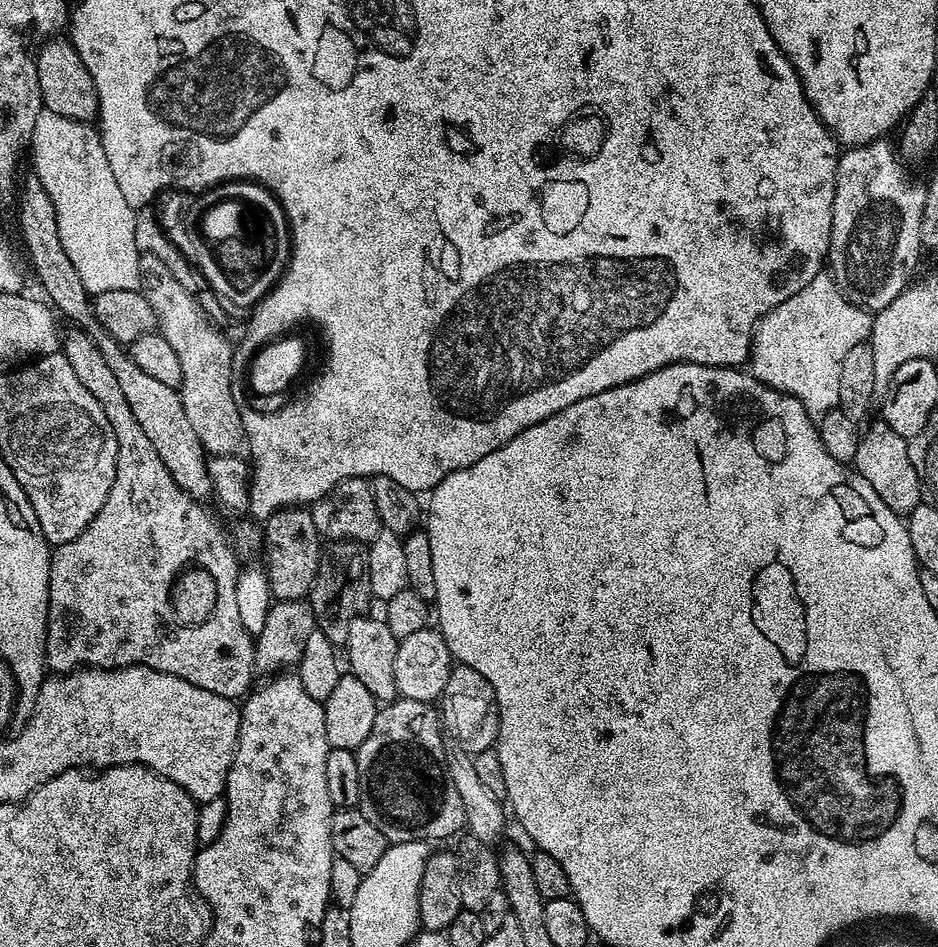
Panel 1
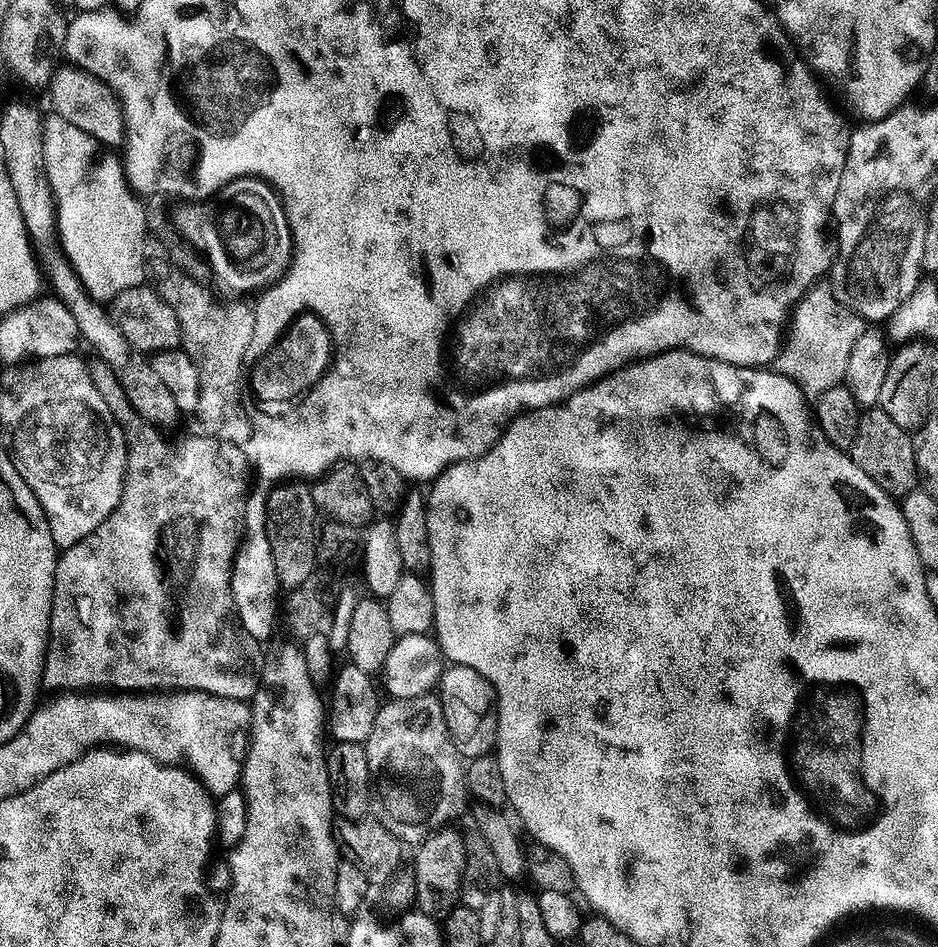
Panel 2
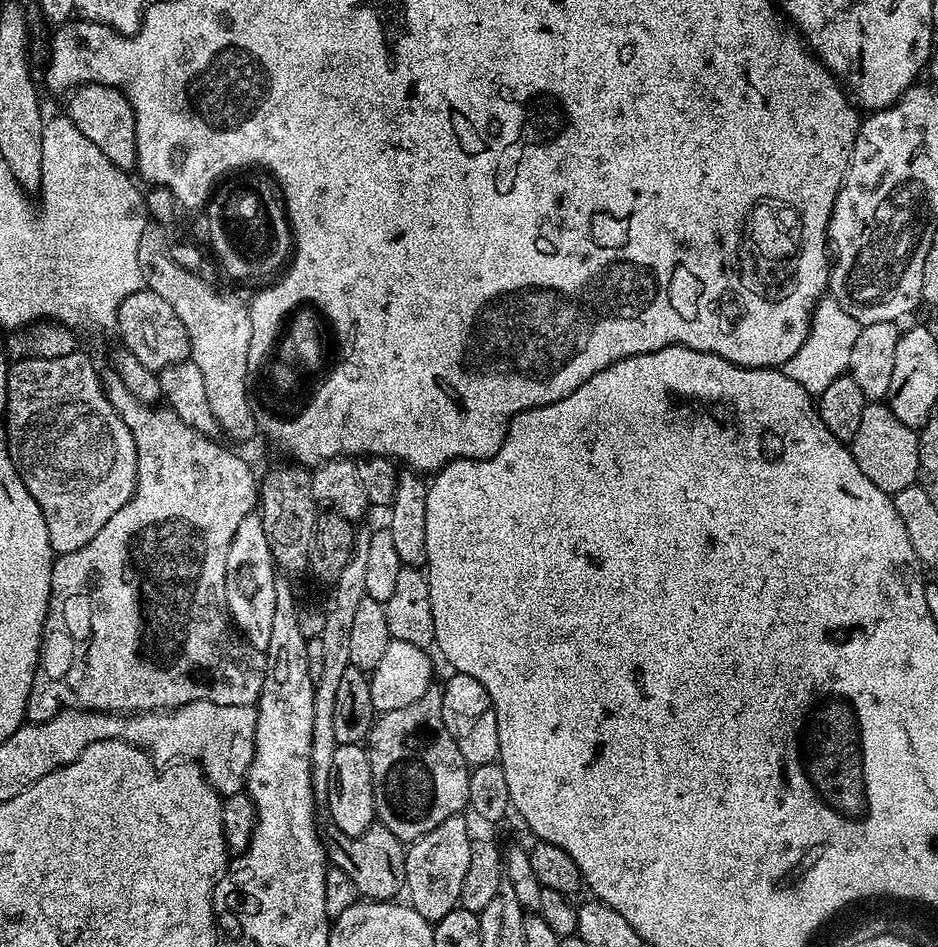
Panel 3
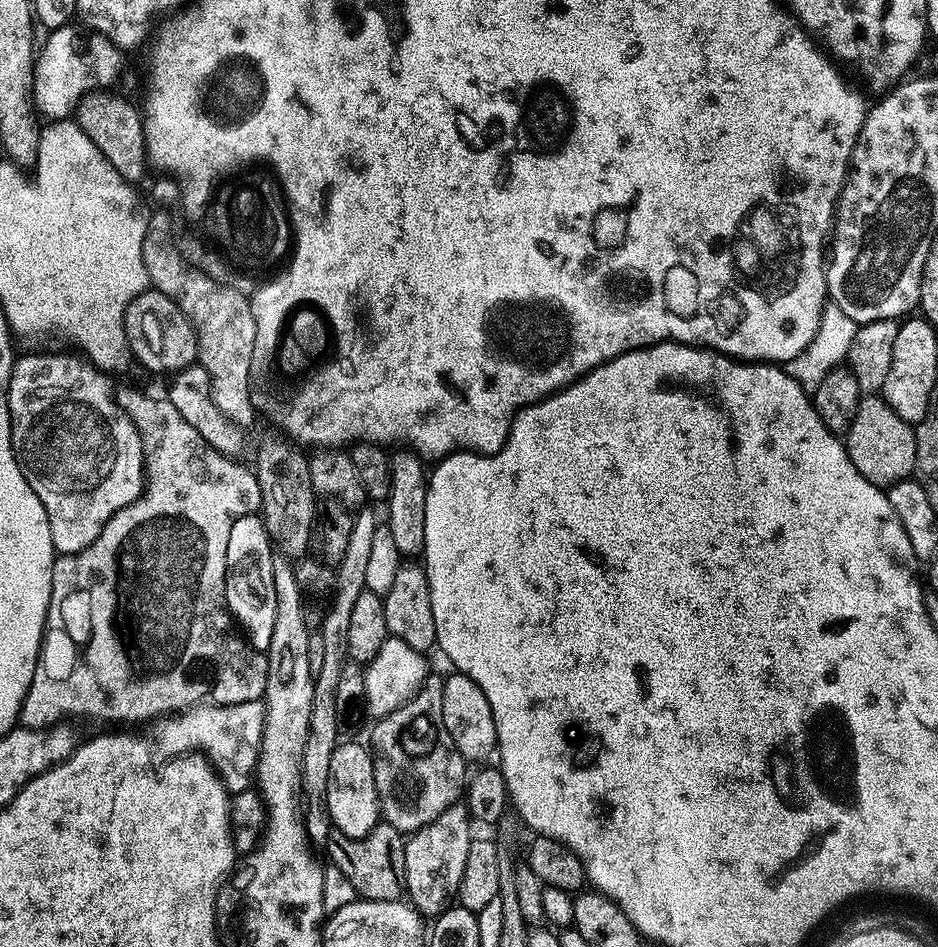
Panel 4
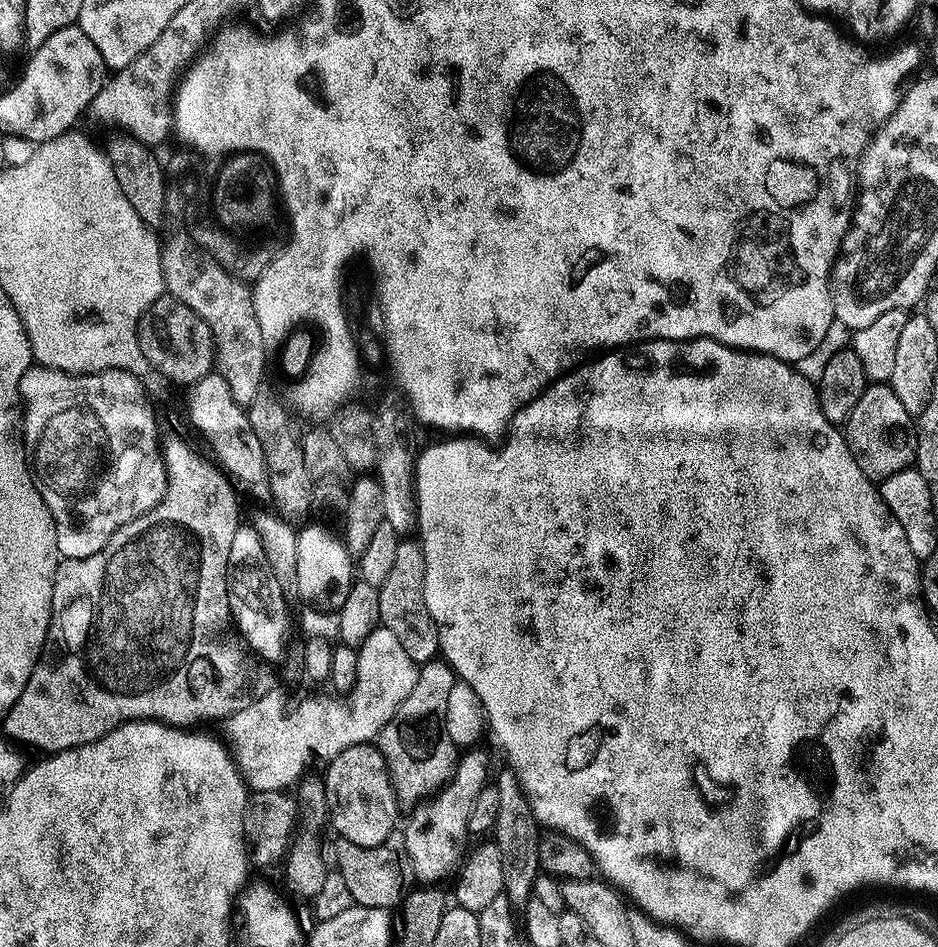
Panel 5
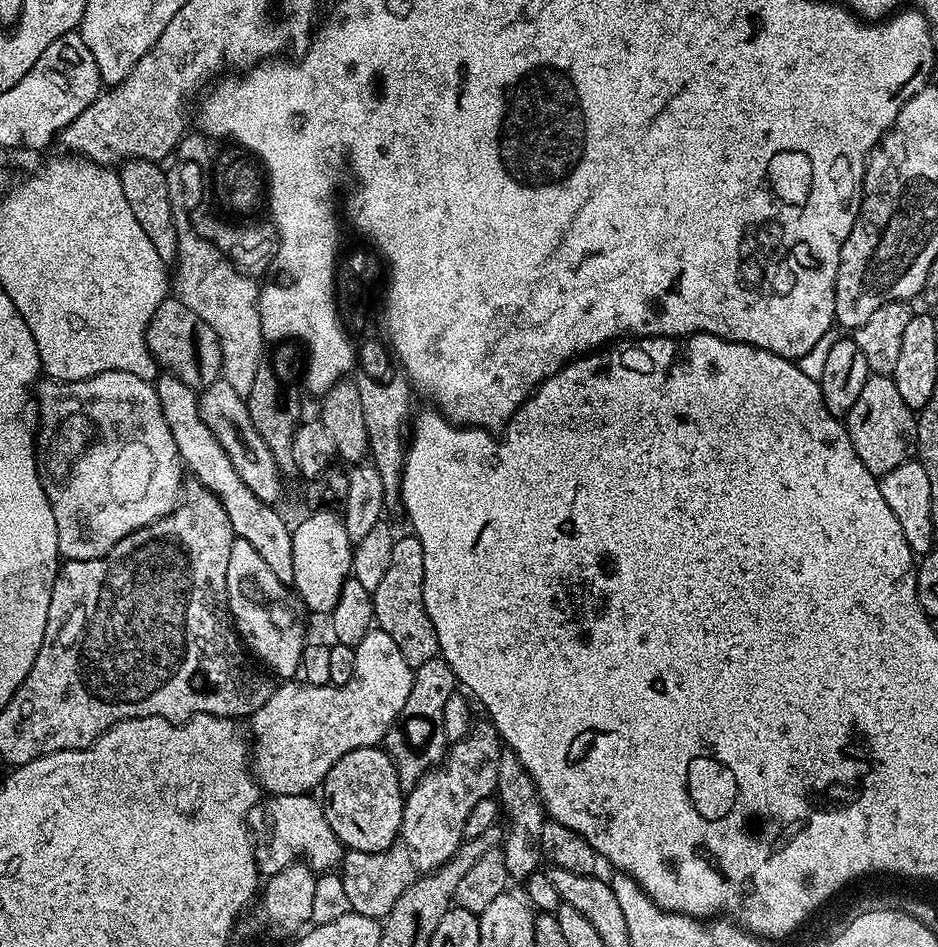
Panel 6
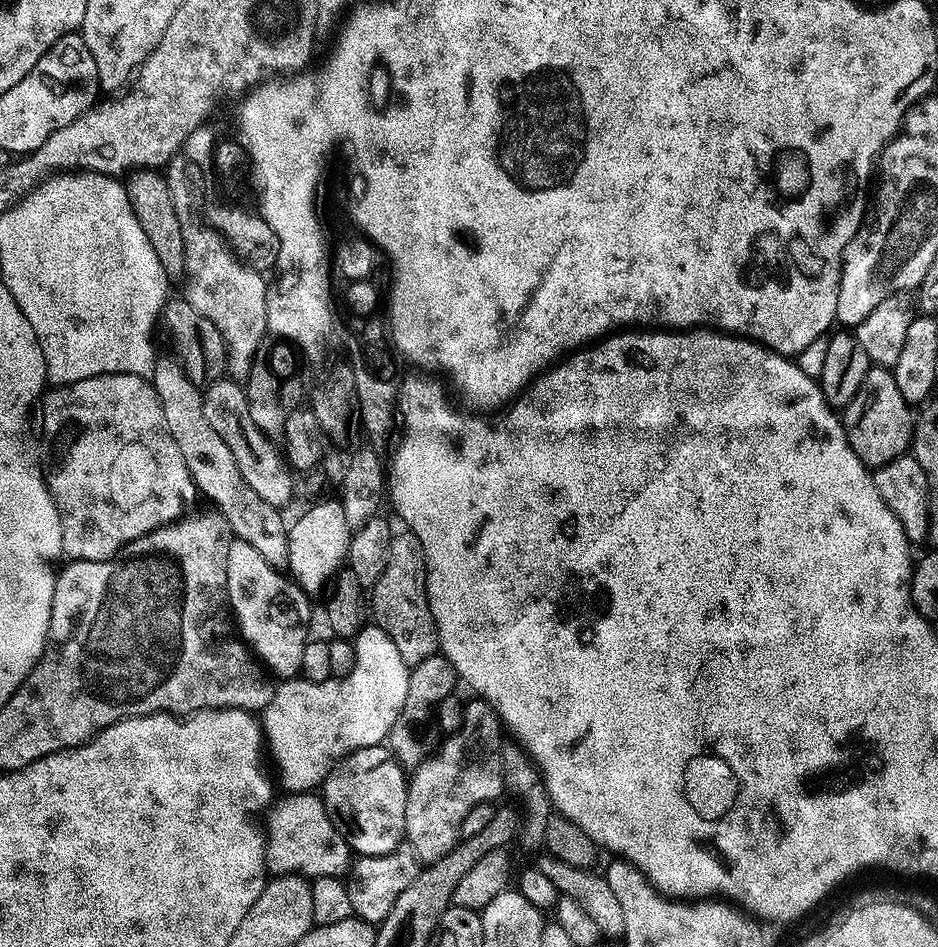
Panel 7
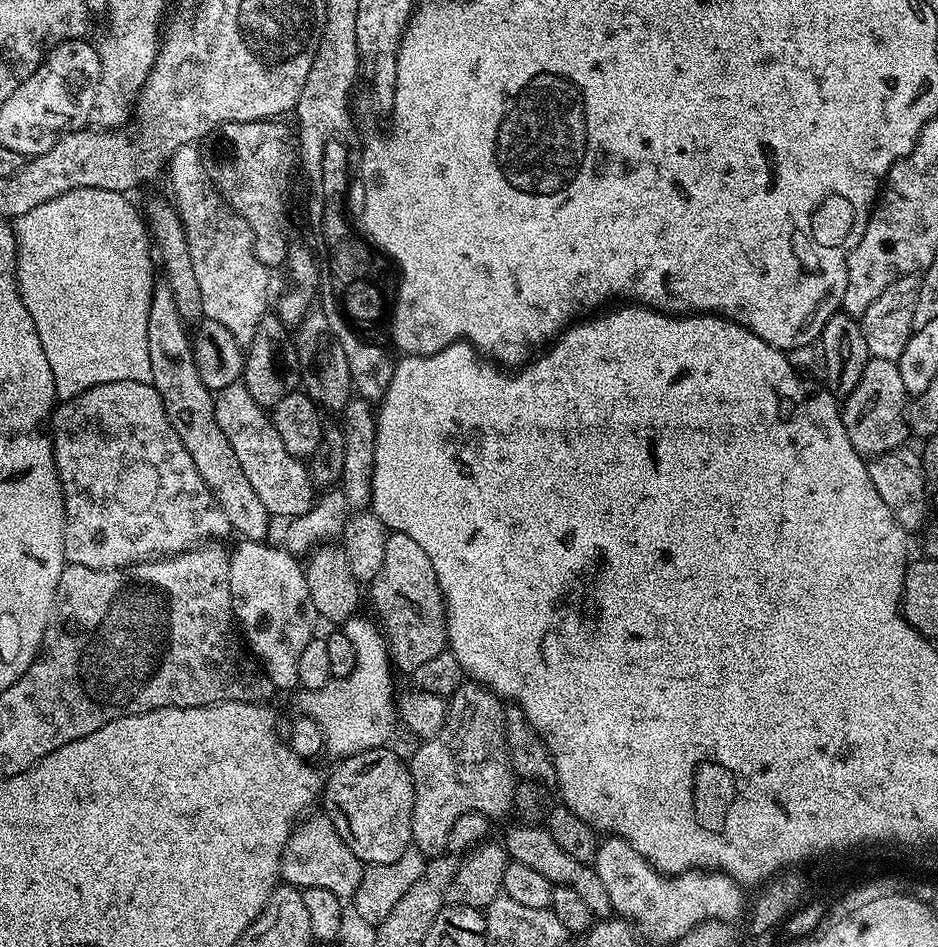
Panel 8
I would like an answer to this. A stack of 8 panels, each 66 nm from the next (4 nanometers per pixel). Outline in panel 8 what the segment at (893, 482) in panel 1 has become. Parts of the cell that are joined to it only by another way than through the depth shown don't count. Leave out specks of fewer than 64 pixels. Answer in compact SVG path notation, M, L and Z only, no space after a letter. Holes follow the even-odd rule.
M869 359L852 393L843 397L840 409L850 446L854 446L854 450L858 450L858 454L865 458L881 456L895 448L905 447L907 440L904 439L910 436L906 415L909 399L906 386L902 386L902 374L898 374L896 361Z

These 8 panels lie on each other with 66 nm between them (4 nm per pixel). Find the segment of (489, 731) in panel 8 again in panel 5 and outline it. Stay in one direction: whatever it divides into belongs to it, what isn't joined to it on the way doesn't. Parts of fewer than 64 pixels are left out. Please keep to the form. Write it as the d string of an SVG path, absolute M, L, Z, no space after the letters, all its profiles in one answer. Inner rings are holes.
M468 750L456 761L452 779L435 796L411 809L408 825L402 828L406 854L410 858L412 875L421 885L436 886L459 869L465 855L464 836L469 835L468 823L474 798L489 783L488 756L480 750Z

